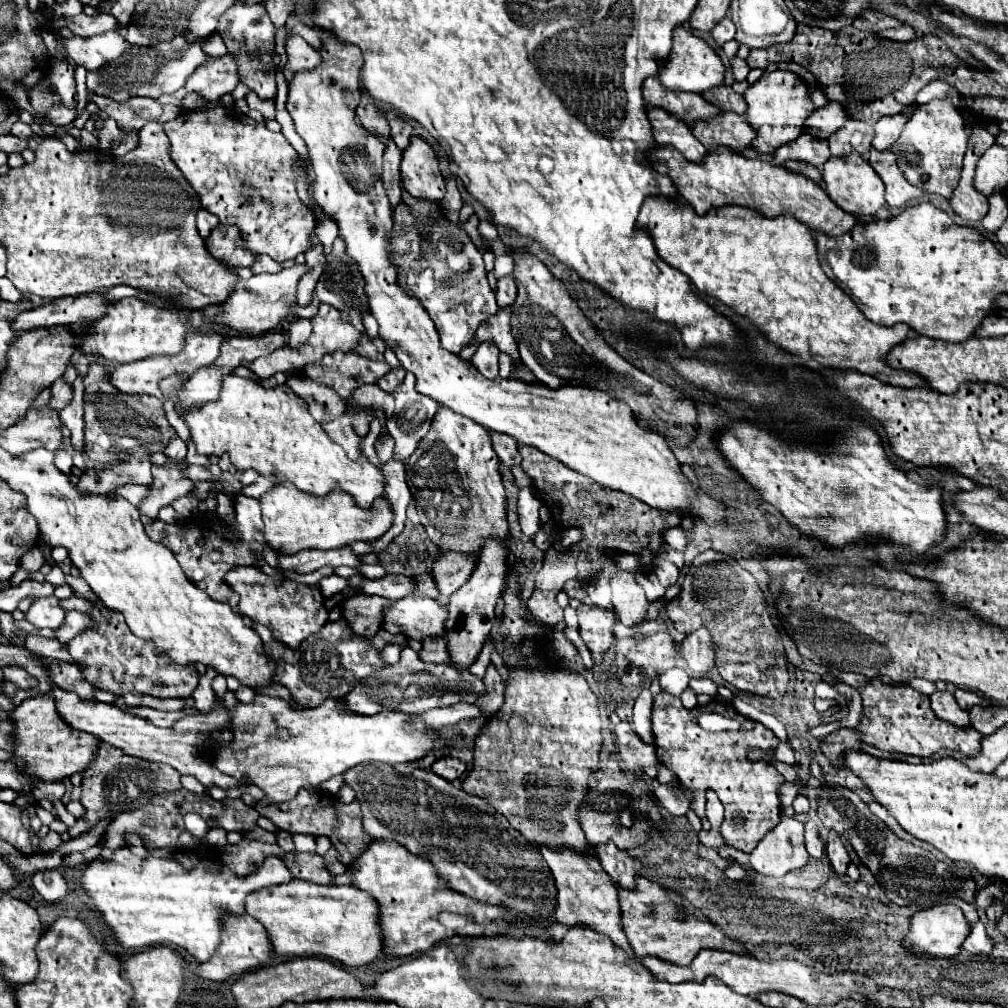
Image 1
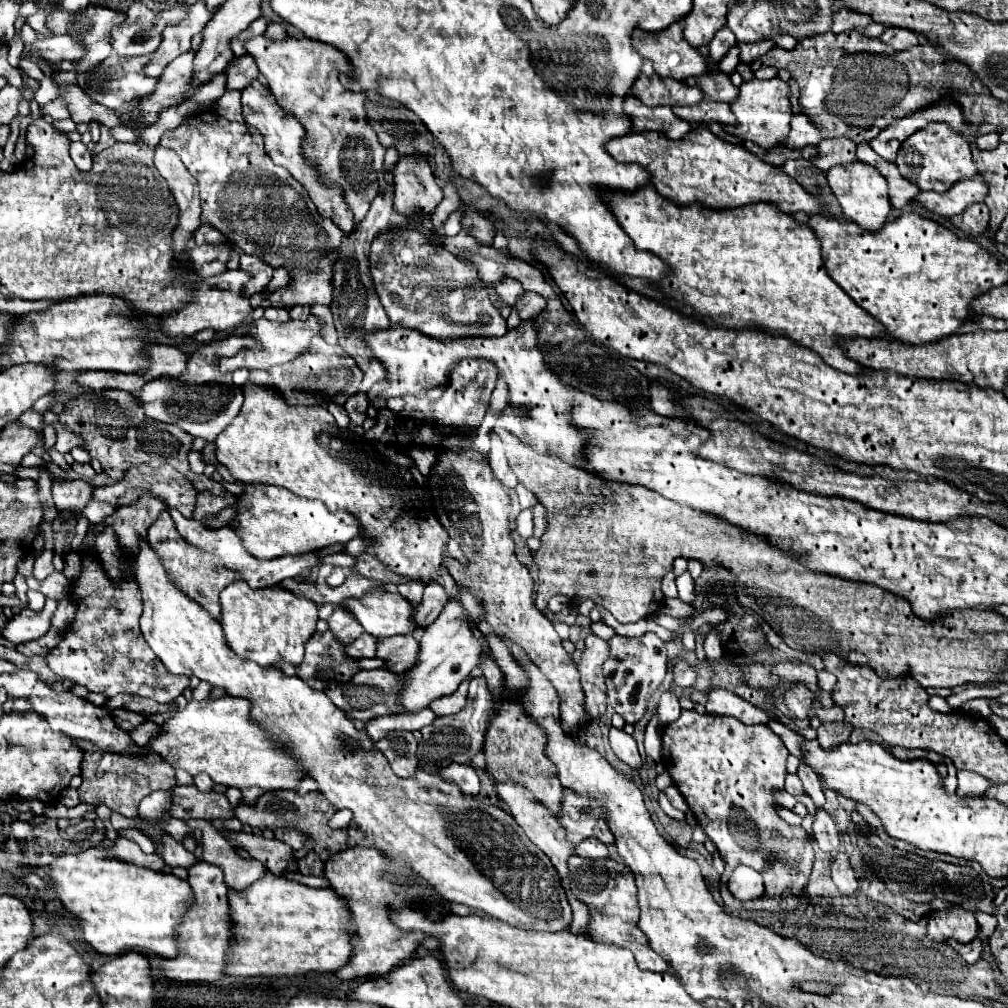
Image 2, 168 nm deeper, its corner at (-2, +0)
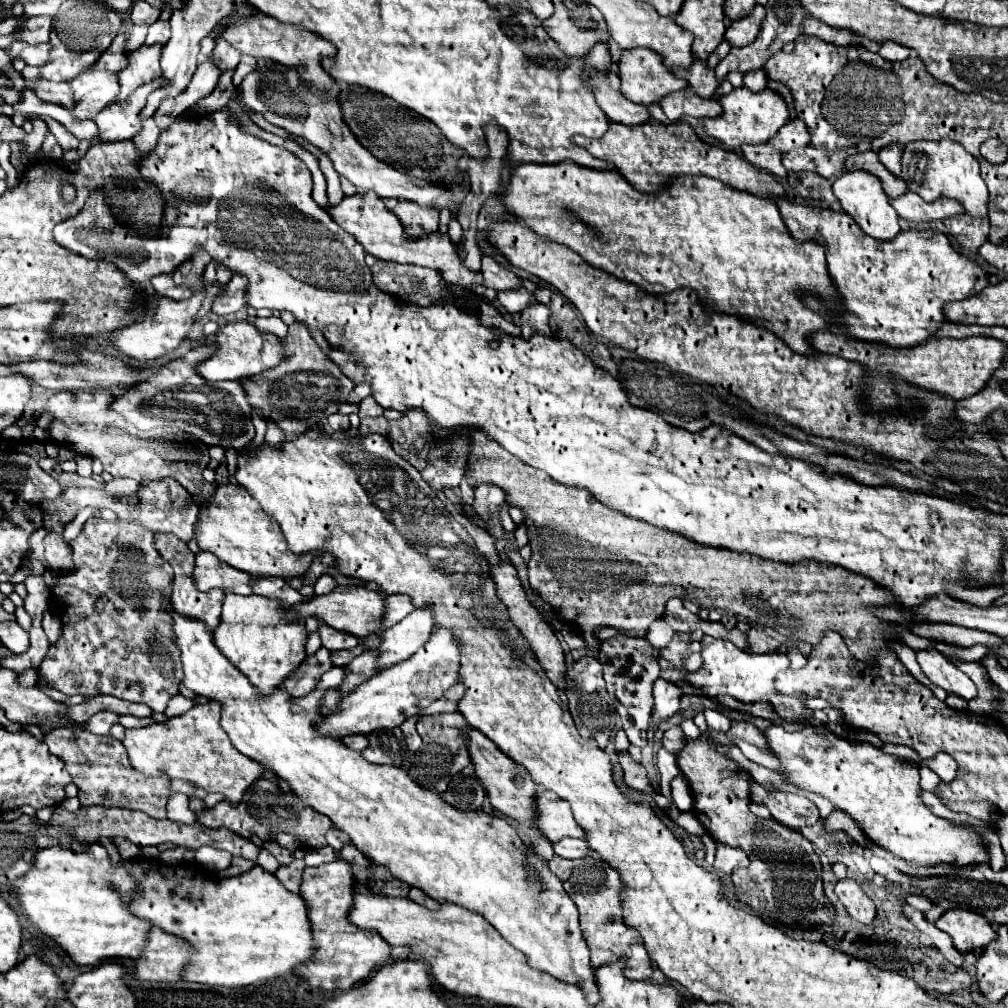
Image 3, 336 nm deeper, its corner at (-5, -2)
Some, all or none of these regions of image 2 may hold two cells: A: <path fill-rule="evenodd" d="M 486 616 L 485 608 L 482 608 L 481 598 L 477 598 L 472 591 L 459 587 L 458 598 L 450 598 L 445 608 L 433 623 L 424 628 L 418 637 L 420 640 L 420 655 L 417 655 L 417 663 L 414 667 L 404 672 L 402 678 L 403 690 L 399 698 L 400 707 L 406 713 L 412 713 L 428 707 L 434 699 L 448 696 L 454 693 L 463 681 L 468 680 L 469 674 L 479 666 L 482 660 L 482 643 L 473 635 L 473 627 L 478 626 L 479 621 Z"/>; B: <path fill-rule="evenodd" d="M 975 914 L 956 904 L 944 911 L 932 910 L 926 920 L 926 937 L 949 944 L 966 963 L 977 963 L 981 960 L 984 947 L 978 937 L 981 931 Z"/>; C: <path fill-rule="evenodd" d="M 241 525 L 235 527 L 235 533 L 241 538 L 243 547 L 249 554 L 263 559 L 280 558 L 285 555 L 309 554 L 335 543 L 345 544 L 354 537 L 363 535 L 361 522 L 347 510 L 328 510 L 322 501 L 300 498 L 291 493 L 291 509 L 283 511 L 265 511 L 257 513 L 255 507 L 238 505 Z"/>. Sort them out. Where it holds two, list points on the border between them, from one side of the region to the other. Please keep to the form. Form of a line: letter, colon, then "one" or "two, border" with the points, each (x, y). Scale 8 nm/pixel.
A: one
B: two, border (977, 937), (966, 942), (951, 937), (946, 942)
C: one

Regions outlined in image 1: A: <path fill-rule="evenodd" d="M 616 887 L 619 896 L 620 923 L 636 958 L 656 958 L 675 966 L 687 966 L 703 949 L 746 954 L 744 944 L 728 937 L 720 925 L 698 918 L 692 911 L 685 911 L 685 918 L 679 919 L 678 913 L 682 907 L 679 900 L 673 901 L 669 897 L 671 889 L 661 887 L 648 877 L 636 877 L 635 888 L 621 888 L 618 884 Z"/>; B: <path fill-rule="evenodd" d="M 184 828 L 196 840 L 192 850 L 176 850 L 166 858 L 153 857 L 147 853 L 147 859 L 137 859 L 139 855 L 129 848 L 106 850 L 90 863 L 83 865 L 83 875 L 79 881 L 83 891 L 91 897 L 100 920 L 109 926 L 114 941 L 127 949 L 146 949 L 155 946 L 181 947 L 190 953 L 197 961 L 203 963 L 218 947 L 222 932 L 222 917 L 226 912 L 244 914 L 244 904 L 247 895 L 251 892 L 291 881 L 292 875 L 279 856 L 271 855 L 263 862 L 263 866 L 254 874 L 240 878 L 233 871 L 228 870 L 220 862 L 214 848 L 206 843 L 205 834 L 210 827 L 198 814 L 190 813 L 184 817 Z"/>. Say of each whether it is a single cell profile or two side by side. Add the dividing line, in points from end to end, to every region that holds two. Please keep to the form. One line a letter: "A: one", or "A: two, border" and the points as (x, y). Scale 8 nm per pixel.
A: one
B: one

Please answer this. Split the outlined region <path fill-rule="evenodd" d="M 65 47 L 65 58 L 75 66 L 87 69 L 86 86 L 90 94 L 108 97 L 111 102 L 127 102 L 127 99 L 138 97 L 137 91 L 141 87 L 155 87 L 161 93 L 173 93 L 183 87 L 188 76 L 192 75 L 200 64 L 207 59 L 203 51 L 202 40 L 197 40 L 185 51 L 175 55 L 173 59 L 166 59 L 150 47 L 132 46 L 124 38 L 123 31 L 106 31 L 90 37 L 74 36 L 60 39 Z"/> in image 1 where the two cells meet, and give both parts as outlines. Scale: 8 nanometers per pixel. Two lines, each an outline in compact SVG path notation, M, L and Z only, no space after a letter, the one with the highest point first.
M120 30L106 31L90 37L63 38L58 43L65 47L64 56L67 61L87 70L100 70L107 62L119 58L132 46Z
M197 40L185 51L175 55L173 59L166 59L150 47L131 46L119 58L107 62L100 70L88 70L86 77L87 91L90 94L108 97L111 102L127 102L127 99L138 97L137 91L141 87L155 87L161 93L173 93L183 87L188 76L192 75L200 64L204 63L207 55L202 48L203 41Z

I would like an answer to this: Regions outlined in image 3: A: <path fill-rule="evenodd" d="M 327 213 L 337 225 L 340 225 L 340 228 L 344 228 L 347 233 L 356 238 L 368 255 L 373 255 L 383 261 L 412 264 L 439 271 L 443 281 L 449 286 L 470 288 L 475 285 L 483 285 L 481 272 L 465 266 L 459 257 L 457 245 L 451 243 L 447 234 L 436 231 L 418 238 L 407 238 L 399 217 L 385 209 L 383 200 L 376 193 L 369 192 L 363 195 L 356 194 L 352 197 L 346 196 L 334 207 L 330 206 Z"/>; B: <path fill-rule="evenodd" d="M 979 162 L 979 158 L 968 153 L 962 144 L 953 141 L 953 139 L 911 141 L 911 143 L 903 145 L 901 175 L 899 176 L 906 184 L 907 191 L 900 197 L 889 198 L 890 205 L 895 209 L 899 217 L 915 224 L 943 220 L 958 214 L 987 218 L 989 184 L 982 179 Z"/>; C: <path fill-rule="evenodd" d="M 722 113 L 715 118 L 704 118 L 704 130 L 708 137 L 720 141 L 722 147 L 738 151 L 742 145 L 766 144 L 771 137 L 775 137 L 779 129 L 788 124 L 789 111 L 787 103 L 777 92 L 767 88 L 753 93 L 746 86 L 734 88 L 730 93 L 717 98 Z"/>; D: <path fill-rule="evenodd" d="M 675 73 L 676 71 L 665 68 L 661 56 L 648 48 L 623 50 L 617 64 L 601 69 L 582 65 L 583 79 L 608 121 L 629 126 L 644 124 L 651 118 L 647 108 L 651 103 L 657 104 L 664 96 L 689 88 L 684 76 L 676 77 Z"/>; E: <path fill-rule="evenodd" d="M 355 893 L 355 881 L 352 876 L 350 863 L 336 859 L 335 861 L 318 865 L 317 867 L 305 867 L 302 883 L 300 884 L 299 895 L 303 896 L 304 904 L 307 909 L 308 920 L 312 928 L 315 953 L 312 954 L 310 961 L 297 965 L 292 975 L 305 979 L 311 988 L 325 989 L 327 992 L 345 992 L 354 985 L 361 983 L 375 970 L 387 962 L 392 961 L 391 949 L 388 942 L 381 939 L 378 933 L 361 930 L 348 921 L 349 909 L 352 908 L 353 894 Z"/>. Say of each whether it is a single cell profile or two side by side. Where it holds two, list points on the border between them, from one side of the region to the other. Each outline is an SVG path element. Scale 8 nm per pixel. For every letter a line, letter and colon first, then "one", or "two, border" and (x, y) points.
A: one
B: two, border (907, 190), (915, 192), (926, 201), (933, 201), (939, 197), (955, 199), (965, 213)
C: one
D: two, border (616, 64), (617, 77), (620, 82), (619, 90), (629, 100), (646, 106)
E: one

